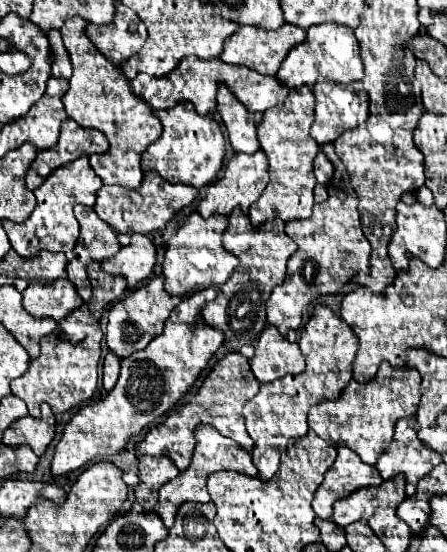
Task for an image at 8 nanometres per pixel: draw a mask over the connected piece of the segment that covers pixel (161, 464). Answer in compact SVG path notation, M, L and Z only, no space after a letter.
M143 456L139 460L139 484L135 488L135 498L143 510L157 508L157 492L167 482L179 474L177 466L169 458Z

